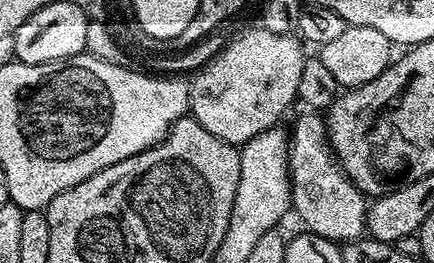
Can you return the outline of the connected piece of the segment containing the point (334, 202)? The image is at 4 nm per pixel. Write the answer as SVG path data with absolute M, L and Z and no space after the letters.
M306 111L290 129L288 150L288 171L291 173L292 209L297 213L311 234L329 239L335 243L352 242L361 238L367 230L367 198L353 185L336 160L328 142L327 124L315 112Z

